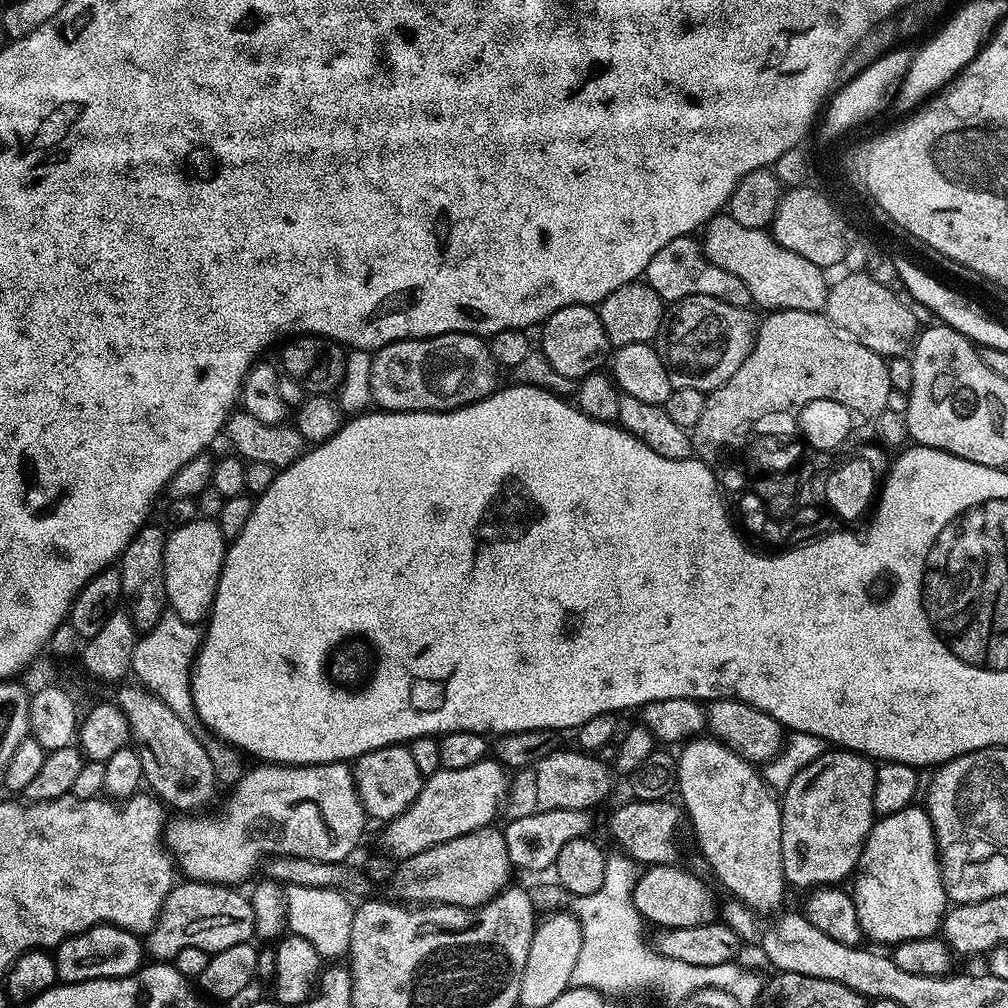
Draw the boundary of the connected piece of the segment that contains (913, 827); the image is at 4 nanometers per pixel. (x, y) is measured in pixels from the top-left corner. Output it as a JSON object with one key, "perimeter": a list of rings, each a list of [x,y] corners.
{"perimeter":[[[913,806],[906,810],[898,810],[898,814],[879,817],[873,823],[864,843],[860,861],[856,863],[851,884],[850,895],[856,904],[856,920],[860,924],[861,933],[867,939],[869,936],[873,940],[871,941],[873,945],[895,946],[914,938],[935,937],[941,931],[945,915],[950,908],[950,901],[944,892],[944,883],[940,877],[936,835],[923,807]]]}

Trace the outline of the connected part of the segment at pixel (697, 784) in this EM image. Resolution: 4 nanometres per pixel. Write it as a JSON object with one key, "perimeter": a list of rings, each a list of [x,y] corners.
{"perimeter":[[[694,738],[687,741],[682,747],[682,751],[677,757],[677,791],[679,795],[682,794],[682,803],[685,813],[690,816],[690,820],[694,826],[694,832],[696,834],[696,840],[698,846],[706,858],[709,866],[712,868],[713,872],[716,874],[717,878],[732,892],[730,893],[735,899],[740,901],[740,903],[747,905],[755,913],[768,914],[779,908],[783,898],[785,890],[788,890],[788,883],[784,876],[784,867],[782,866],[782,852],[781,852],[781,810],[779,799],[774,798],[775,793],[773,789],[768,787],[765,783],[764,777],[761,771],[753,764],[739,754],[735,753],[725,744],[722,744],[714,738]]]}

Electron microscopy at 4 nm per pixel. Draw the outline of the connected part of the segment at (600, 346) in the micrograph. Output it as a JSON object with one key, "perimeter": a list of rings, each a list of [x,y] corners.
{"perimeter":[[[586,304],[566,306],[550,314],[539,332],[539,351],[544,354],[547,362],[558,374],[568,379],[579,382],[591,372],[601,371],[609,359],[610,345],[606,338],[606,330],[602,330],[600,314],[595,307]]]}

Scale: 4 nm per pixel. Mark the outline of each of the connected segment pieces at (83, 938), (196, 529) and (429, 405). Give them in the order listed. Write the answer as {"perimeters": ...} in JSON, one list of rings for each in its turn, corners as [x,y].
{"perimeters":[[[[99,924],[82,934],[66,938],[55,948],[56,978],[62,984],[81,984],[91,980],[122,978],[137,972],[145,956],[141,937],[137,933],[116,928],[112,924]]],[[[197,518],[185,524],[175,525],[167,533],[164,541],[164,585],[166,586],[166,604],[171,615],[182,618],[187,624],[199,625],[207,621],[212,603],[218,590],[218,582],[224,565],[226,541],[216,520]]],[[[448,332],[444,336],[427,336],[424,340],[399,340],[379,349],[372,356],[370,390],[377,409],[386,412],[452,412],[484,400],[498,387],[498,365],[481,337],[468,332]]]]}

